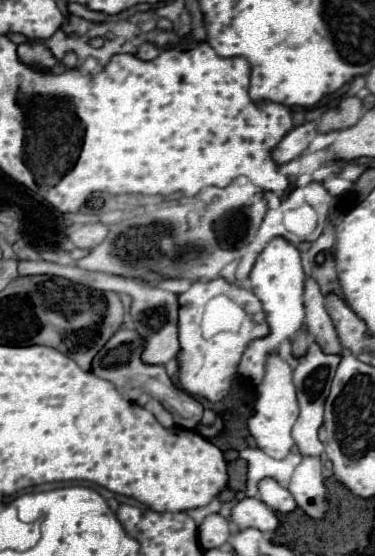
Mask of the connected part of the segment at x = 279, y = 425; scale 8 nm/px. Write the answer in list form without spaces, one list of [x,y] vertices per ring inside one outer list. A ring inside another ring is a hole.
[[[271,353],[265,361],[265,377],[261,385],[257,387],[259,397],[255,403],[255,413],[249,417],[249,433],[255,437],[257,447],[263,449],[267,455],[275,459],[283,459],[291,447],[293,447],[293,437],[291,437],[291,427],[299,415],[299,405],[297,405],[297,393],[293,385],[293,371],[289,363],[279,357],[277,353]]]

